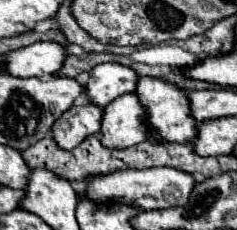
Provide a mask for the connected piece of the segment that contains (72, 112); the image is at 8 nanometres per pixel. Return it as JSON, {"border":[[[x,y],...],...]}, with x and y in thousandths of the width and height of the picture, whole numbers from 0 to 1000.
{"border":[[[350,457],[283,474],[232,535],[224,535],[224,613],[257,630],[257,648],[316,648],[359,613],[359,596],[418,570],[426,526],[426,465],[409,457]]]}

